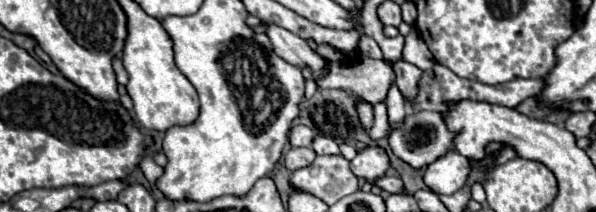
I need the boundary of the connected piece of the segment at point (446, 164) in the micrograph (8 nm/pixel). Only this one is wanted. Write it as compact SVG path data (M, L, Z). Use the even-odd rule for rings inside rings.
M448 152L426 168L424 184L436 194L454 194L466 184L468 174L468 160L458 152Z

